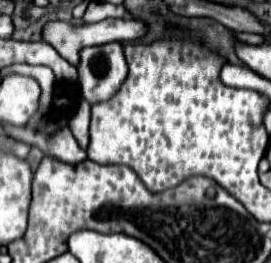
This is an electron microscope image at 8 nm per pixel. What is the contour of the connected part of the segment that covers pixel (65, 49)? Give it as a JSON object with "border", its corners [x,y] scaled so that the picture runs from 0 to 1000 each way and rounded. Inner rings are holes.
{"border":[[[384,72],[347,95],[258,95],[229,80],[162,103],[162,156],[185,163],[258,247],[288,255],[295,194],[339,171],[502,156],[546,125],[546,95],[509,72]]]}

